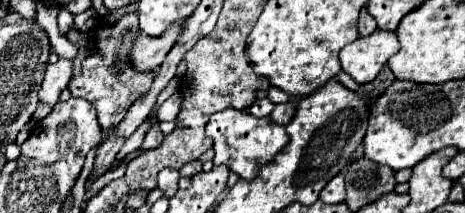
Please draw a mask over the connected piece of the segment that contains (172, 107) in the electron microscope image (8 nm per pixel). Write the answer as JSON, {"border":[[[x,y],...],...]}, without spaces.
{"border":[[[174,95],[160,106],[160,110],[158,110],[158,120],[174,120],[176,118],[176,114],[180,112],[180,98],[179,95]]]}

